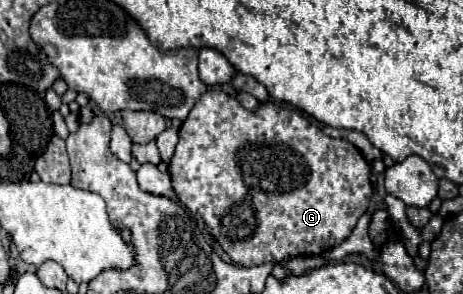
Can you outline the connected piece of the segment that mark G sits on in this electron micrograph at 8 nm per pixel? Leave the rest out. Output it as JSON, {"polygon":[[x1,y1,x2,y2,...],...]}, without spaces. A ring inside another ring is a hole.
{"polygon":[[209,88,183,120,169,172,177,200,205,220,209,234,241,266,277,262,285,256,317,256,335,248,349,238,373,194,369,162,351,142,325,136,315,122,293,108,265,102,257,112,249,112,215,88]]}

